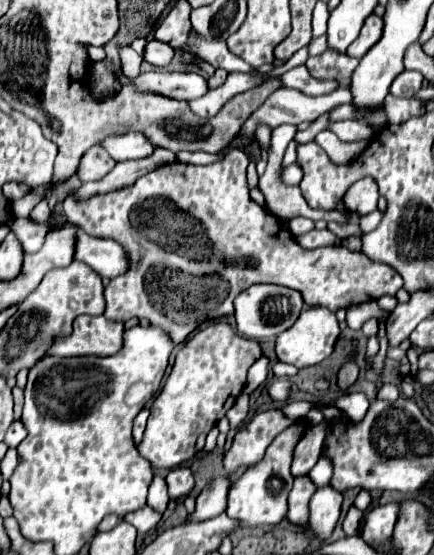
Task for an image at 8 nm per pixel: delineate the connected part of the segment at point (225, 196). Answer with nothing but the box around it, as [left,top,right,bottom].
[63,148,403,344]

